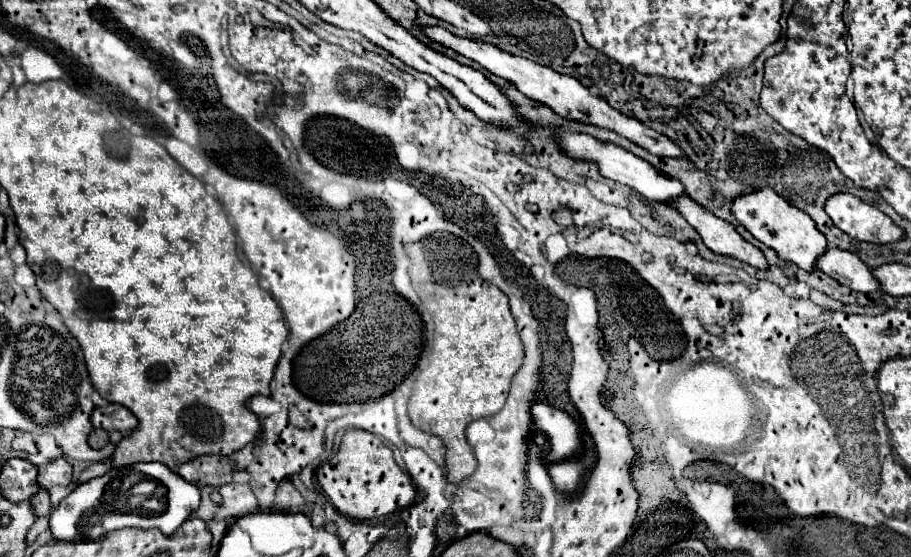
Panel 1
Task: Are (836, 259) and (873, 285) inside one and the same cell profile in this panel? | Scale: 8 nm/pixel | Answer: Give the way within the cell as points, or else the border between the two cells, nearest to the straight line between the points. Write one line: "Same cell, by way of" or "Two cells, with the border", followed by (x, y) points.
Same cell, by way of (854, 275)

